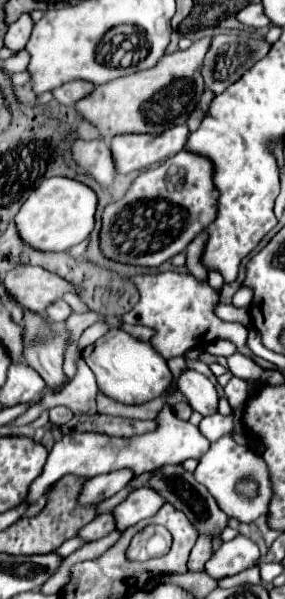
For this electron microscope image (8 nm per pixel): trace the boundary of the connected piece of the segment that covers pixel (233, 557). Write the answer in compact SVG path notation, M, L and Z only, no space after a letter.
M238 535L236 539L224 543L206 563L206 573L214 579L222 579L228 575L236 575L244 569L256 567L260 559L260 551L254 541Z

